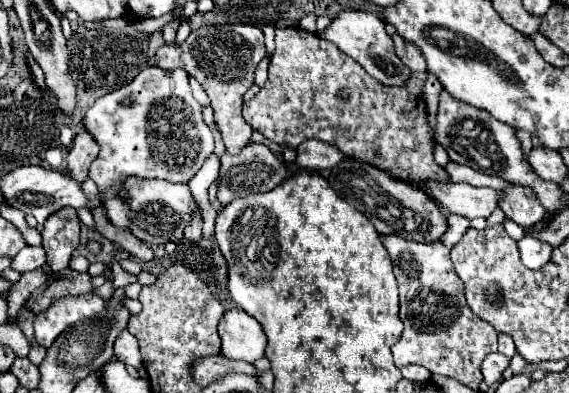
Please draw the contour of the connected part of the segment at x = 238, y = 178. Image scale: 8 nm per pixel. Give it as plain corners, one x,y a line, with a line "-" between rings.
250,142
236,158
232,158
230,154
222,156
220,176
222,176
222,182
218,186
218,200
222,202
222,206
226,206
228,202
232,202
236,198
272,190
274,186
284,182
284,178
288,178
288,168
286,168
286,162
282,158
278,158
268,146

